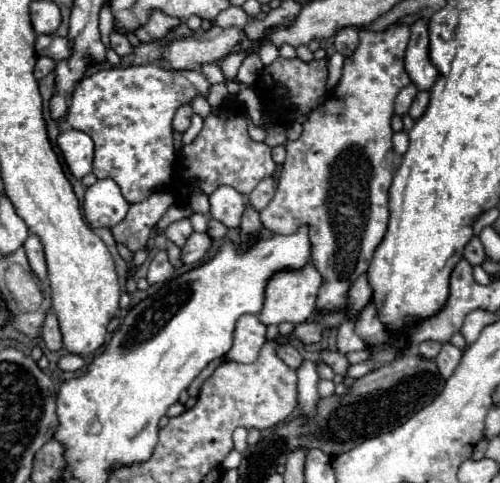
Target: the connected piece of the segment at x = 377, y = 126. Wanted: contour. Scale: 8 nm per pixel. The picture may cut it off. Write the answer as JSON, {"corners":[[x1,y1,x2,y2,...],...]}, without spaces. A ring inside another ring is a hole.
{"corners":[[359,27,359,47,357,51,353,51,351,57,345,57,343,63,343,71,341,71,341,79,335,85,335,89,331,91,331,95,317,105,305,119,303,123,303,133,299,135,299,139,295,141,287,141,287,159,283,163,283,169,279,173,279,183,275,189,275,195,271,199,271,203,259,213,261,215,261,223,267,231,281,231,281,235,291,235,293,231,297,231,297,227,301,227,301,223,305,223,309,227,309,239,313,239,313,265,317,267,317,271,323,277,323,285,319,289,319,297,317,297,317,309,321,311,333,311,333,309,341,309,345,307,345,299,347,299,347,289,351,287,351,283,367,271,369,261,373,257,375,247,381,243,385,231,387,231,387,221,389,221,389,209,387,209,387,191,395,173,393,167,393,129,391,129,391,119,393,119,393,105,395,105,395,97,397,93,411,83,405,67,403,67,403,57,405,57,405,49,409,43,409,27,389,27,389,31,365,31,363,27]]}

